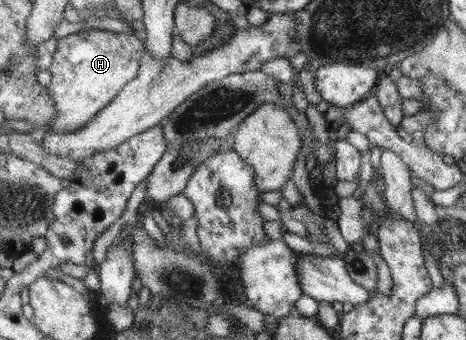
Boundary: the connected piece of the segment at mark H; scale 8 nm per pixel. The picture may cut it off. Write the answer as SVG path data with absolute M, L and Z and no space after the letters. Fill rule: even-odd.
M88 29L56 40L56 51L49 67L52 81L47 87L56 105L56 118L46 124L46 130L62 134L84 127L130 80L136 78L144 55L144 39L135 32Z

